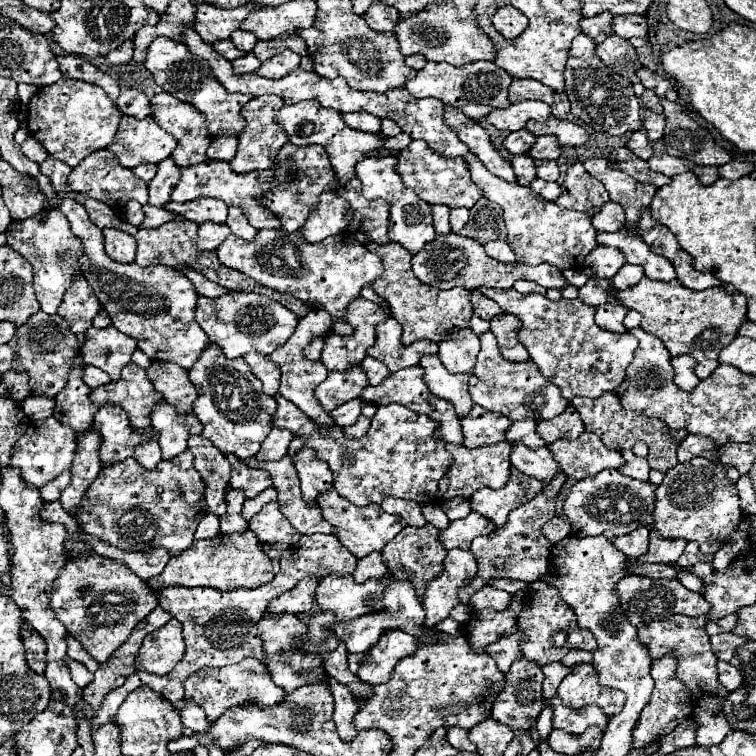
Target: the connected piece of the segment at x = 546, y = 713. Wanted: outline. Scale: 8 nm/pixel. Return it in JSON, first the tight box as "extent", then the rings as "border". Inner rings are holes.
{"extent":[536,707,552,743],"border":[[[546,707],[546,709],[540,713],[538,723],[536,723],[536,731],[538,731],[542,743],[544,743],[544,741],[548,739],[548,735],[552,733],[552,709],[550,709],[550,707]]]}

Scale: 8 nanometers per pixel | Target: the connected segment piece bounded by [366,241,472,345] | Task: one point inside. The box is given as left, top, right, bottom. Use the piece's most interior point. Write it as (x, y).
(422, 311)

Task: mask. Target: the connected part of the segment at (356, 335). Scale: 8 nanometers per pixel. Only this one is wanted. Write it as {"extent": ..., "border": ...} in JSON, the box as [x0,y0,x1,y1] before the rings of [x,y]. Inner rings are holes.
{"extent":[322,297,388,371],"border":[[[364,297],[354,299],[344,315],[346,323],[354,323],[354,333],[344,337],[330,331],[328,343],[324,343],[322,363],[328,367],[328,371],[344,371],[350,365],[360,363],[376,339],[376,323],[384,319],[388,319],[388,315],[382,311],[382,307],[366,301]]]}

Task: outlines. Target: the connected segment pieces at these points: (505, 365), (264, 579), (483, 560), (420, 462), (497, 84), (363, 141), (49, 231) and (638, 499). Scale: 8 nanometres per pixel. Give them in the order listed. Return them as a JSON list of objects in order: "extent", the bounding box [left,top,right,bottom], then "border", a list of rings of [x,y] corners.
[{"extent":[470,331,570,421],"border":[[[492,331],[482,333],[480,343],[482,343],[482,349],[478,353],[476,367],[474,367],[474,375],[478,377],[478,383],[474,387],[470,387],[470,395],[476,405],[480,405],[488,411],[502,413],[510,421],[520,421],[526,417],[536,419],[536,413],[540,419],[552,419],[568,407],[570,401],[566,401],[562,397],[560,389],[556,385],[552,385],[538,371],[538,367],[532,361],[530,363],[512,363],[512,361],[502,359],[498,345],[496,345],[496,337],[492,335]]]},{"extent":[148,529,274,591],"border":[[[248,529],[242,535],[216,535],[212,539],[194,541],[192,547],[176,557],[170,557],[164,571],[148,581],[152,591],[180,585],[180,587],[214,587],[218,591],[234,591],[236,587],[256,589],[274,579],[270,557],[258,547],[256,535]]]},{"extent":[460,477,562,605],"border":[[[556,477],[546,485],[546,489],[542,489],[534,499],[530,499],[528,503],[524,503],[522,507],[514,509],[508,515],[508,521],[504,523],[504,527],[498,527],[492,531],[492,535],[486,537],[476,537],[472,541],[472,553],[478,561],[478,575],[476,579],[472,579],[462,591],[460,591],[460,599],[464,605],[468,605],[470,597],[484,587],[490,579],[496,577],[510,577],[510,579],[520,579],[526,583],[538,581],[546,575],[548,571],[548,557],[550,557],[550,547],[552,543],[542,535],[542,525],[548,523],[554,515],[554,497],[558,495],[562,487],[562,481],[558,483]]]},{"extent":[272,395,452,505],"border":[[[276,395],[276,413],[272,423],[280,429],[290,429],[294,435],[306,435],[306,445],[330,465],[334,471],[336,491],[354,505],[382,503],[386,497],[400,497],[416,501],[418,505],[434,503],[438,493],[438,481],[452,465],[452,457],[444,449],[444,443],[436,439],[436,423],[428,415],[412,413],[404,405],[380,405],[372,417],[372,425],[362,439],[346,439],[342,429],[326,429],[320,433],[292,401]]]},{"extent":[406,61,512,119],"border":[[[432,61],[432,63],[426,63],[426,67],[420,69],[416,77],[406,83],[406,89],[418,99],[436,97],[442,103],[452,103],[456,109],[460,109],[470,119],[482,119],[492,109],[510,105],[508,101],[510,83],[512,83],[512,77],[504,69],[496,67],[496,63],[492,61],[474,61],[462,67],[452,67],[448,63]]]},{"extent":[276,101,398,185],"border":[[[300,101],[294,105],[286,105],[280,109],[280,115],[276,117],[276,123],[286,131],[286,135],[290,137],[290,143],[294,145],[322,145],[326,149],[326,153],[330,155],[332,167],[336,171],[336,177],[340,179],[340,185],[348,185],[350,179],[356,177],[354,167],[360,159],[364,157],[384,157],[384,155],[398,155],[398,151],[384,151],[384,139],[382,135],[368,135],[364,131],[356,131],[352,127],[348,127],[342,121],[342,113],[332,111],[322,107],[316,101]]]},{"extent":[6,209,82,315],"border":[[[48,209],[48,211],[40,211],[38,215],[26,221],[12,221],[6,229],[6,237],[8,237],[6,245],[18,251],[32,265],[34,291],[36,291],[36,299],[42,305],[42,311],[50,315],[56,313],[66,289],[72,285],[74,275],[80,271],[78,257],[82,255],[80,239],[72,235],[66,215],[62,211]]]},{"extent":[564,469,656,539],"border":[[[616,469],[600,471],[594,477],[580,479],[564,501],[564,515],[572,525],[572,537],[594,537],[604,535],[614,539],[618,535],[632,533],[638,527],[652,525],[656,485],[650,481],[636,481],[620,475]]]}]

